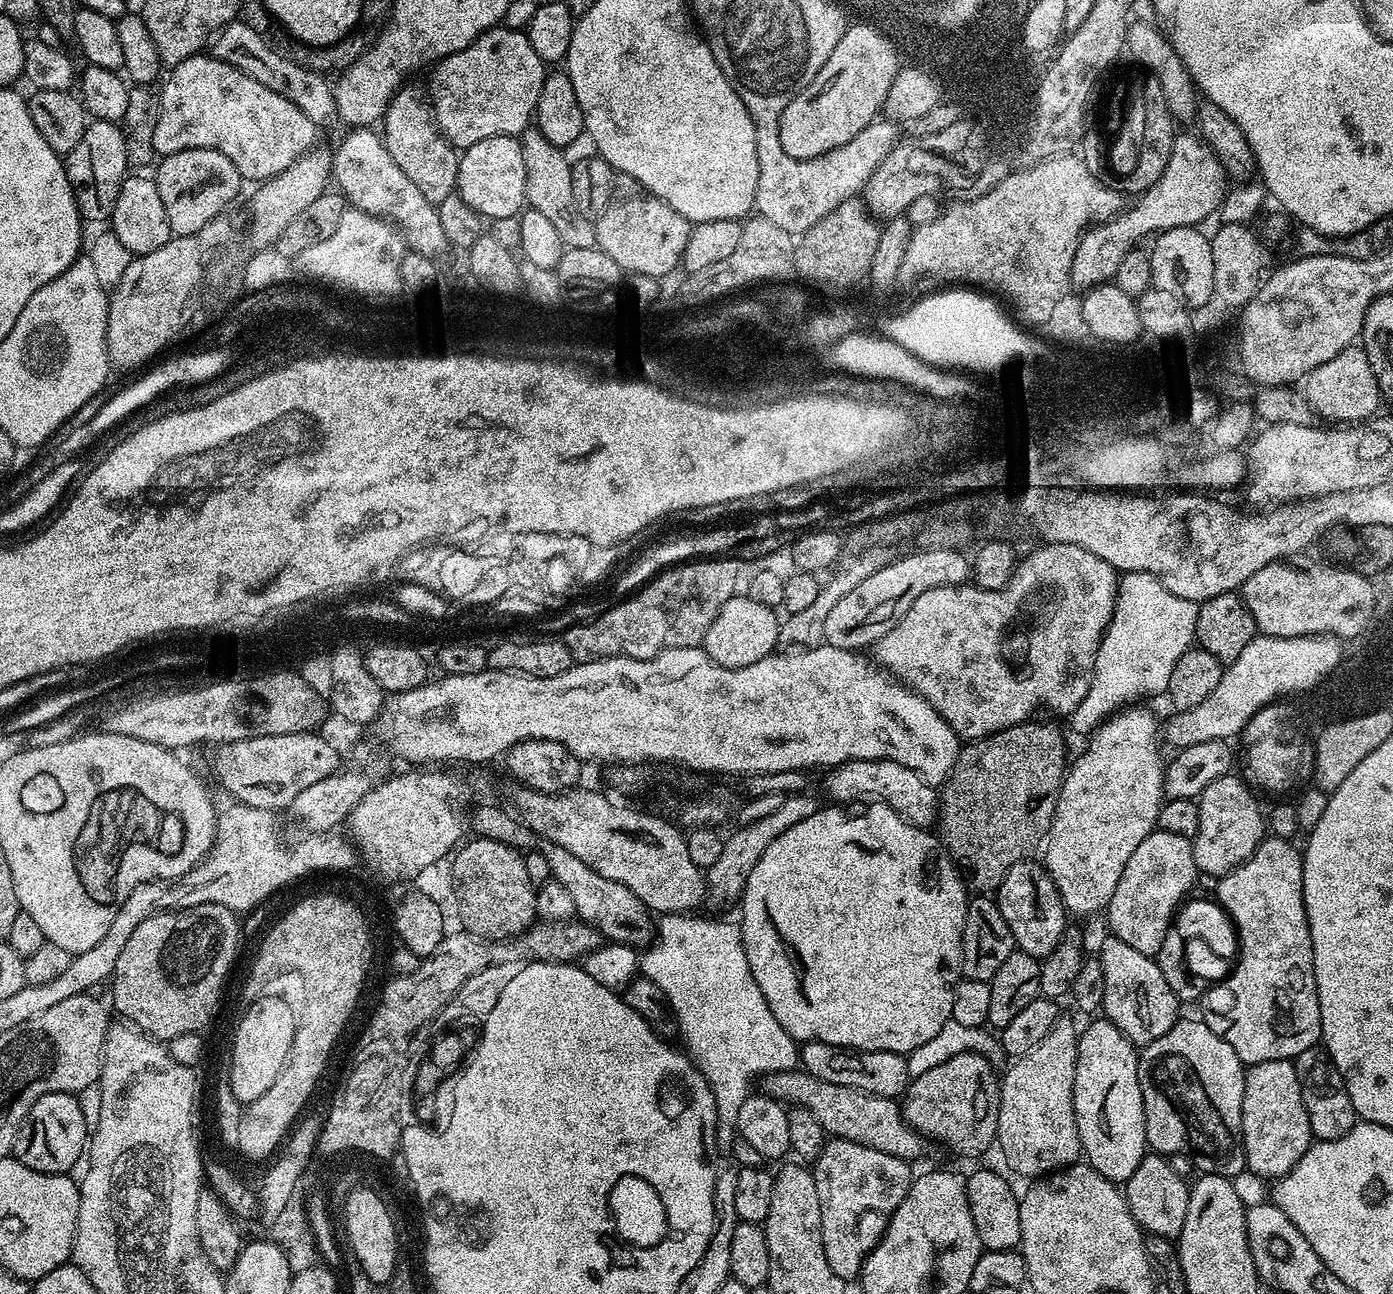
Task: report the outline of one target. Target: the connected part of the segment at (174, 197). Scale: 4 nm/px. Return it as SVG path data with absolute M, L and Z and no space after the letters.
M195 148L182 150L163 157L155 165L154 179L158 186L158 194L162 194L162 206L166 206L166 218L170 218L170 226L177 236L194 235L216 216L225 211L227 204L240 192L242 177L218 150Z

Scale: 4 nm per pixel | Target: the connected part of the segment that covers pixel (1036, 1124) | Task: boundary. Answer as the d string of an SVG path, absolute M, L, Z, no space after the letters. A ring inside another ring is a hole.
M1067 1018L1056 1021L1052 1032L1030 1050L1030 1054L1017 1056L1011 1061L1008 1073L1000 1083L1000 1109L998 1110L997 1147L1007 1166L1020 1176L1038 1176L1041 1172L1070 1165L1081 1157L1083 1148L1074 1114L1074 1074L1078 1054L1078 1028Z

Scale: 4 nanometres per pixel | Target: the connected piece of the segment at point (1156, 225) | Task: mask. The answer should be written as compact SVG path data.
M1181 131L1177 135L1170 162L1162 170L1162 178L1150 186L1150 190L1139 193L1133 208L1117 211L1110 220L1097 223L1084 233L1078 242L1074 262L1070 266L1068 279L1071 287L1087 290L1099 284L1109 283L1115 277L1122 258L1137 247L1148 235L1159 234L1169 228L1191 228L1203 225L1208 215L1219 209L1230 187L1228 175L1218 158L1210 151L1199 135Z

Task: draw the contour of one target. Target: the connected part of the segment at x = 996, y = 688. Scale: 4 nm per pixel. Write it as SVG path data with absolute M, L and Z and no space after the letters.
M1045 543L1040 547L1044 548L1034 549L1025 560L1023 557L1017 563L1008 584L998 590L977 588L968 582L959 586L947 584L944 588L926 590L926 594L918 597L914 606L910 606L910 610L906 610L904 621L894 630L890 630L890 634L886 634L881 640L876 641L874 645L875 663L889 676L899 680L905 688L910 689L911 692L917 692L926 702L930 702L930 706L934 706L937 714L950 726L950 730L956 732L961 741L980 740L983 736L1001 732L1004 728L1015 724L1022 724L1026 720L1033 719L1039 713L1036 711L1040 707L1049 708L1050 711L1057 712L1064 718L1071 717L1072 711L1080 705L1082 698L1086 698L1086 694L1090 690L1096 655L1116 609L1118 572L1102 558L1096 557L1090 550L1080 548L1078 545Z

